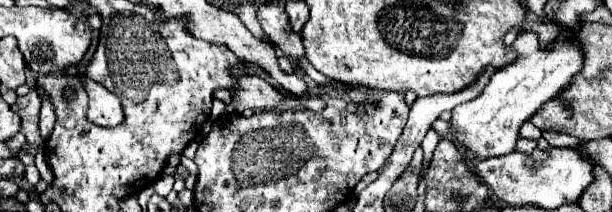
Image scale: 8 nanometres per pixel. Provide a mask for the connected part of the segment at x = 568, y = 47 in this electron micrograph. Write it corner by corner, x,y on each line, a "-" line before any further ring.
563,31
563,37
559,37
547,49
539,47
535,33
521,33
513,43
515,51
517,51
517,59
515,59
517,63
511,63
511,67
503,67
497,73
493,73
489,85
475,99
461,103
459,107
453,107
451,119
449,119
453,143
465,147
467,151
477,155
479,159
489,159
489,157
499,157
499,155
511,153
515,149
515,143
517,143
519,127
543,103
547,103
547,99
553,99
555,95
559,95
559,91
563,91
563,87
567,87
567,83
571,83
571,77
575,75
575,71
579,71
579,63
583,63
583,55
579,55
579,47
575,47
575,43
571,43
571,37
567,37
565,33
567,31

